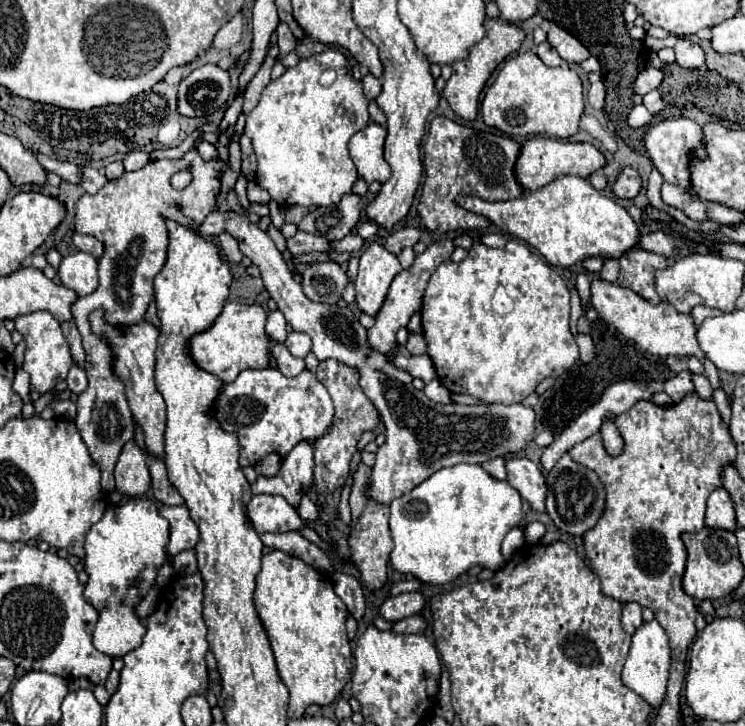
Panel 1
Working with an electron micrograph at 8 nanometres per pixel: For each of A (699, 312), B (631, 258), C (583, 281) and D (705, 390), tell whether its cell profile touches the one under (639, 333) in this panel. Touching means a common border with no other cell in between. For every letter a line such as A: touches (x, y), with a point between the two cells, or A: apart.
A: touches (693, 320)
B: touches (637, 294)
C: touches (590, 290)
D: touches (708, 381)

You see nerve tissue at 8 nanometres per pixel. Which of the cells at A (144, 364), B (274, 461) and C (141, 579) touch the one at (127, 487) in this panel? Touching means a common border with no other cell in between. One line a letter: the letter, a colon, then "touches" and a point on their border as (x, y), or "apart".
A: touches (146, 454)
B: apart
C: touches (137, 496)

